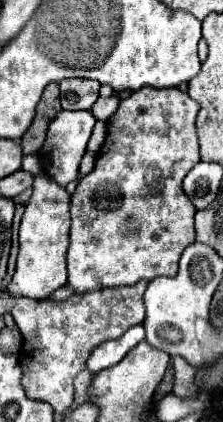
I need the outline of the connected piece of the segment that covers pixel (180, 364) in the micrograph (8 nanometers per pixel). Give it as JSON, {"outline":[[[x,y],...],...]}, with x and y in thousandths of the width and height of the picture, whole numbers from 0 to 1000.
{"outline":[[[789,844],[771,848],[780,863],[780,882],[789,882],[789,905],[780,905],[780,934],[798,938],[870,938],[879,919],[870,919],[870,891],[879,891],[879,872],[852,867],[825,848]]]}

